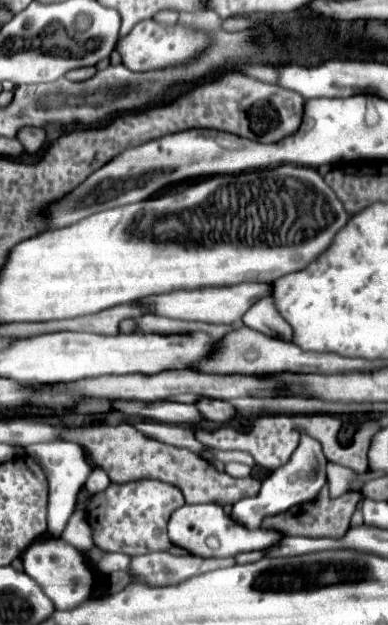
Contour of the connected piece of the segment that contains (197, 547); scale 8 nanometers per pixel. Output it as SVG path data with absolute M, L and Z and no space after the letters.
M216 503L178 507L170 515L168 535L174 545L198 557L234 557L236 553L242 553L242 551L256 551L256 549L264 551L282 539L282 533L276 533L274 529L262 529L262 527L248 529L240 523L234 523L230 515L226 515L222 507Z

